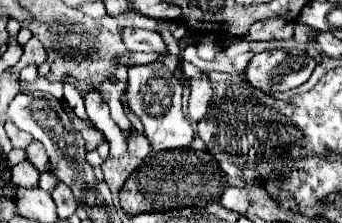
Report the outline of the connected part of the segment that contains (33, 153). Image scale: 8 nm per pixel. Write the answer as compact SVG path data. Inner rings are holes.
M37 140L31 141L31 145L25 149L25 153L27 153L27 161L31 161L39 173L49 171L49 161L47 161L47 155L43 153L43 145L39 145Z

